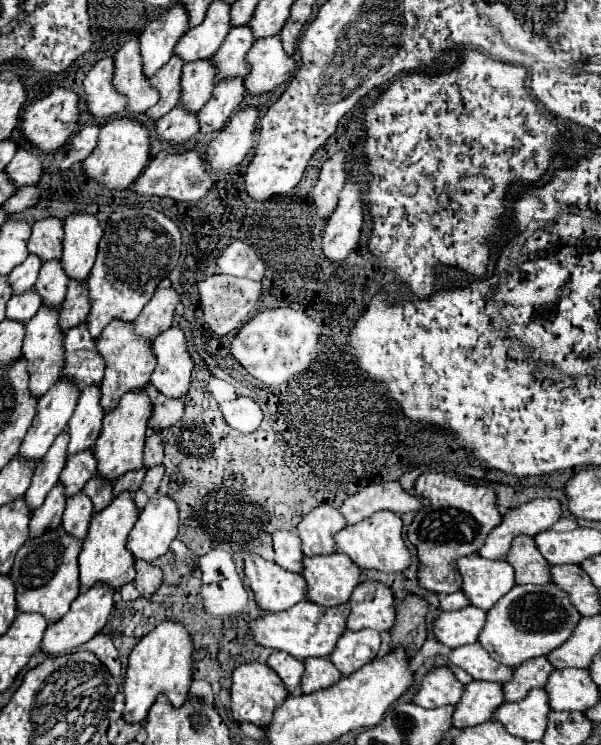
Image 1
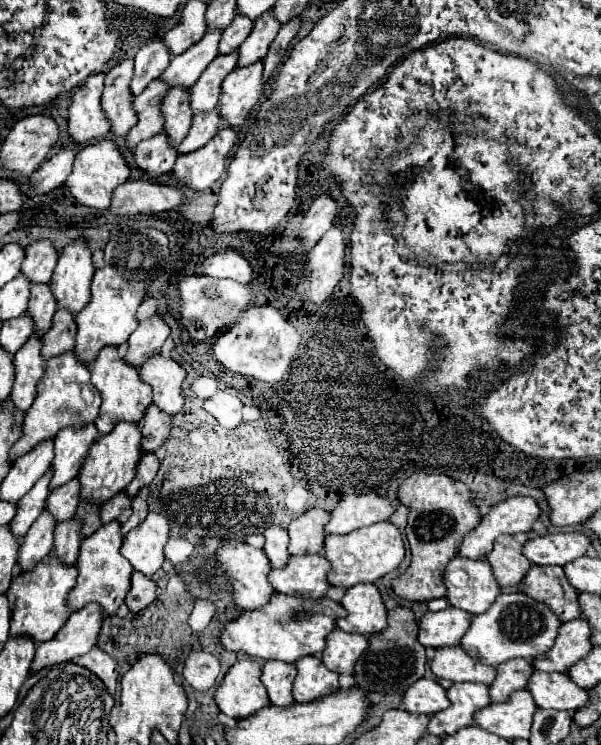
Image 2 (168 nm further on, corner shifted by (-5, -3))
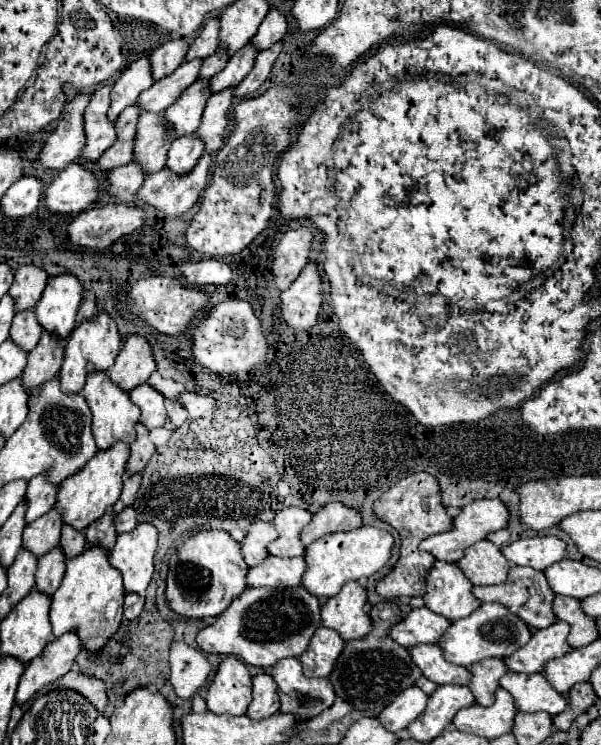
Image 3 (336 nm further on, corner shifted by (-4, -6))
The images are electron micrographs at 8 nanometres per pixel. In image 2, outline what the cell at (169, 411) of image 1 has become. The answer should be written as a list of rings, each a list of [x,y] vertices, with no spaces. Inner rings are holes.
[[[154,404],[146,410],[146,416],[142,418],[142,452],[156,452],[162,448],[166,438],[172,430],[172,418],[158,410]]]

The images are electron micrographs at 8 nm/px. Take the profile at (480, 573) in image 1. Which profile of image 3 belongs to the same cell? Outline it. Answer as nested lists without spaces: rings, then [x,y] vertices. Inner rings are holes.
[[[435,561],[427,575],[427,593],[423,599],[425,607],[451,621],[469,617],[481,605],[473,595],[473,583],[461,567],[447,561]]]

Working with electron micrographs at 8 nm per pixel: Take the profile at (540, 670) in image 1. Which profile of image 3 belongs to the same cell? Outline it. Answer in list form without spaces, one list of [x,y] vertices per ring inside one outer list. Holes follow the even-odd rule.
[[[487,659],[485,663],[475,663],[471,667],[473,683],[469,683],[469,689],[475,695],[475,701],[479,705],[493,705],[495,691],[499,689],[499,679],[509,673],[509,667],[503,659]]]

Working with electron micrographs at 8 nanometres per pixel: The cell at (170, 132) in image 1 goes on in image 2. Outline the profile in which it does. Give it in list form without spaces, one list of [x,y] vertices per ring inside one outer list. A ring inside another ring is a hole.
[[[166,134],[152,136],[150,140],[138,144],[134,150],[134,166],[140,168],[148,178],[158,178],[162,174],[168,174],[176,158],[178,152],[176,148],[168,146]]]

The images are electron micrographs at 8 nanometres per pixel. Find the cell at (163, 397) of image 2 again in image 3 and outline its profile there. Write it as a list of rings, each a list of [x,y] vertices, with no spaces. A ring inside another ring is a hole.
[[[141,383],[135,389],[129,391],[129,399],[137,403],[141,409],[141,423],[147,429],[155,429],[167,423],[167,407],[165,407],[165,395],[161,395],[157,389],[153,389],[149,383]]]

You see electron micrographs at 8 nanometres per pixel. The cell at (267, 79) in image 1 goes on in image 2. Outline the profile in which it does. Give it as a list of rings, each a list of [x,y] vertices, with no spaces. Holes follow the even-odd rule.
[[[262,62],[232,70],[222,82],[222,92],[216,110],[230,128],[238,128],[244,124],[248,112],[260,102],[262,92]]]

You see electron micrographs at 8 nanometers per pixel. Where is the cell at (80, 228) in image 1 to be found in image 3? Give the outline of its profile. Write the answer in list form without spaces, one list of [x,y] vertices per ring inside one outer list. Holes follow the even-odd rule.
[[[73,273],[51,277],[41,301],[35,307],[37,319],[45,331],[57,337],[69,337],[83,301],[83,285]]]

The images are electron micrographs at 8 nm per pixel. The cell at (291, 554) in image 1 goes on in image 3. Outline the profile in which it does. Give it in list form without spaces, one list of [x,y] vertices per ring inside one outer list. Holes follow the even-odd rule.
[[[257,521],[249,527],[249,533],[247,533],[245,541],[241,543],[241,551],[243,551],[249,567],[255,567],[269,557],[267,545],[275,539],[277,539],[277,529],[273,527],[273,523]]]

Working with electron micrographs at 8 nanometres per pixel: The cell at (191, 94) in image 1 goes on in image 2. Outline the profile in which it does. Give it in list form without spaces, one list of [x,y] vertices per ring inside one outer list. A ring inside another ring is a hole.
[[[170,88],[162,98],[160,112],[164,116],[164,132],[170,140],[170,146],[176,148],[188,134],[192,124],[192,112],[188,102],[186,88]]]

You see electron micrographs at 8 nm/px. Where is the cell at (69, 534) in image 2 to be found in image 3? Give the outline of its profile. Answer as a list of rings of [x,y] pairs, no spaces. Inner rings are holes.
[[[61,545],[53,547],[39,559],[35,589],[53,595],[65,577],[65,553]]]

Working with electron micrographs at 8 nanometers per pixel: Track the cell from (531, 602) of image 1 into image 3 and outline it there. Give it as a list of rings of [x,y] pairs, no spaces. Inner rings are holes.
[[[483,603],[473,615],[453,621],[437,645],[443,649],[443,655],[447,661],[455,665],[471,667],[473,663],[489,657],[503,659],[513,655],[515,651],[519,651],[529,643],[531,635],[533,635],[533,629],[523,619],[519,619],[509,607],[501,603]]]

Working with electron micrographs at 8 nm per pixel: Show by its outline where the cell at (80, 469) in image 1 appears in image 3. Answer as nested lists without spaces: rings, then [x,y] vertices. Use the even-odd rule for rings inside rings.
[[[53,507],[43,517],[31,521],[25,527],[23,547],[29,547],[33,553],[37,553],[41,557],[45,551],[49,551],[51,547],[55,547],[59,543],[61,527],[63,527],[63,517],[61,517],[59,509]]]

